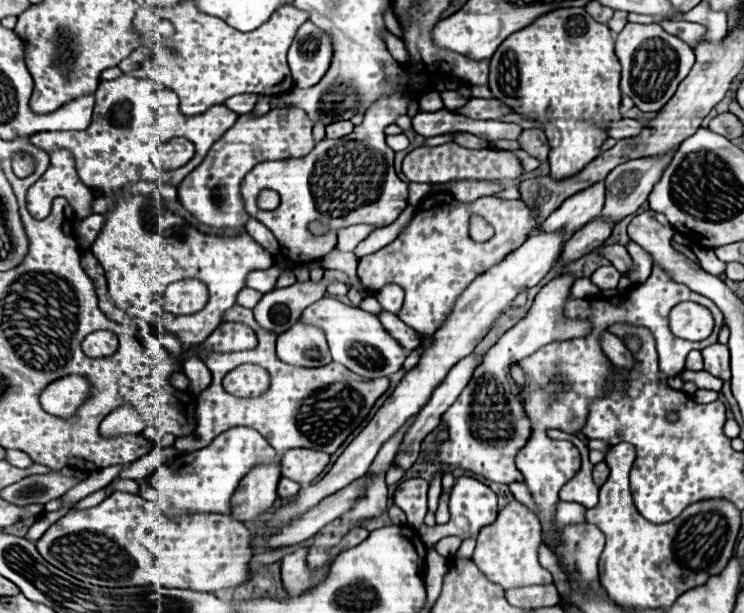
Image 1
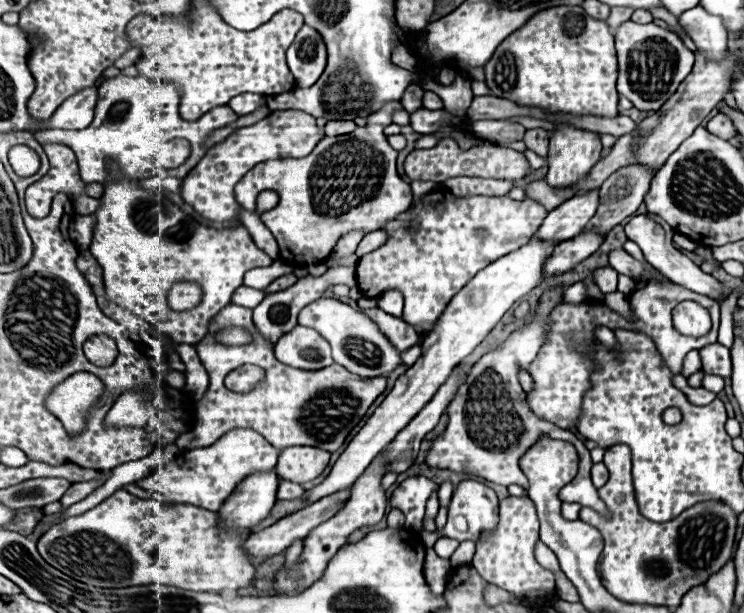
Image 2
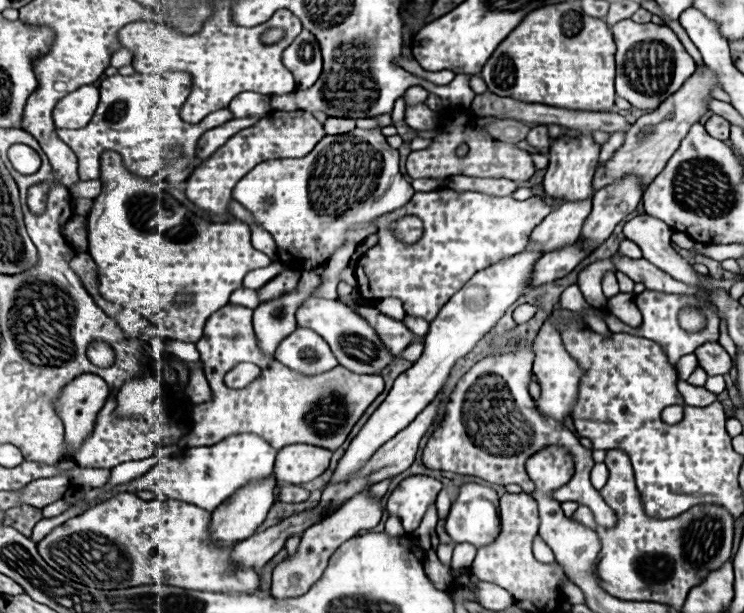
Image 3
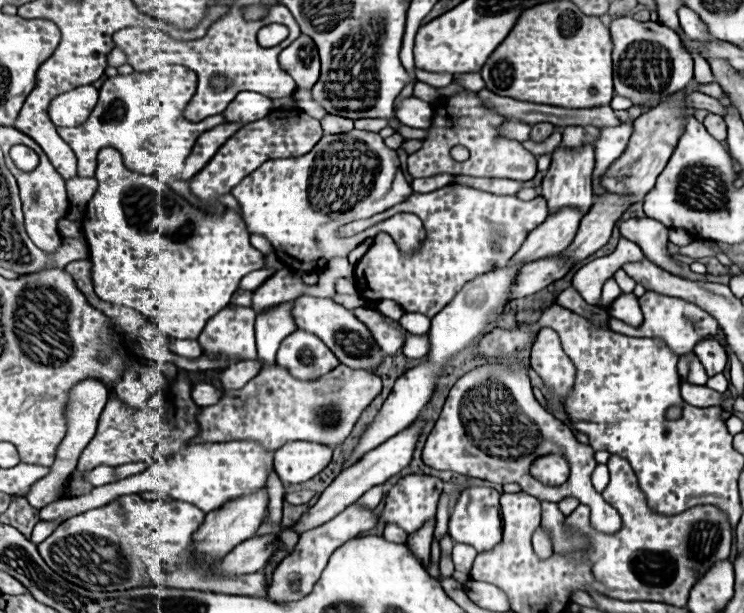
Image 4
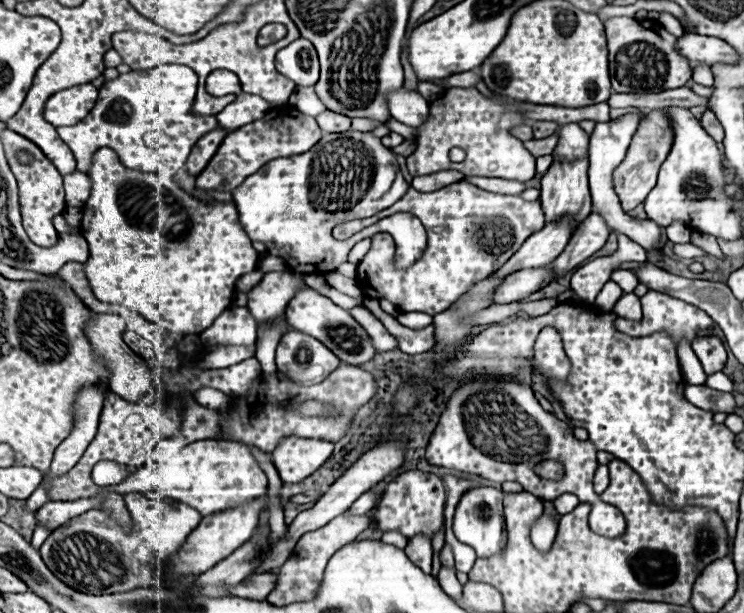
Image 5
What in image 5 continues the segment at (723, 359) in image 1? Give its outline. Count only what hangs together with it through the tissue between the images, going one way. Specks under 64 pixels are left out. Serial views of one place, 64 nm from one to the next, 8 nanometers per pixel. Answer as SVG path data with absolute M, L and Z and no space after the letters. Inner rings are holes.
M696 336L696 340L692 340L692 350L706 374L714 374L726 364L726 348L718 336Z

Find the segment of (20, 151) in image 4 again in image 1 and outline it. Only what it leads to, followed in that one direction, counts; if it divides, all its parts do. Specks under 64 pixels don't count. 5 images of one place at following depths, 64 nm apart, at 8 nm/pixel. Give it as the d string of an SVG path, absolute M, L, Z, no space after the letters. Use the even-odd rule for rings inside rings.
M18 152L18 154L12 156L12 169L18 178L26 178L34 172L34 158Z

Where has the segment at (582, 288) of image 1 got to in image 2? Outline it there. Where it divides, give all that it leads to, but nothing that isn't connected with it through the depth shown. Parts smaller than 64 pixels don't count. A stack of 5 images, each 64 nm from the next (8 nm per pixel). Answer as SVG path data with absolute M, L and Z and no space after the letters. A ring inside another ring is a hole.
M576 282L576 284L568 286L566 292L564 292L564 302L566 304L582 304L582 302L586 302L586 286L584 286L584 282Z

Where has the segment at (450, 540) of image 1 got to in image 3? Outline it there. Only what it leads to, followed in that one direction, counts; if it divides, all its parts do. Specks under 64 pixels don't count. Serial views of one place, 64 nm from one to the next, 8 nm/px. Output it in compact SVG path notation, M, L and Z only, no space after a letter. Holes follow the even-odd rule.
M450 542L450 544L440 543L438 545L436 554L442 560L444 566L450 566L450 562L452 562L452 550L454 550L454 542Z

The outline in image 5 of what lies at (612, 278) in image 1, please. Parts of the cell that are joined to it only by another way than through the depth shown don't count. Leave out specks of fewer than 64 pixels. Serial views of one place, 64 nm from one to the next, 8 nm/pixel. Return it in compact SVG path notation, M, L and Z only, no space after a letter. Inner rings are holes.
M606 282L604 288L600 290L600 294L596 296L596 302L594 302L594 304L596 304L600 310L612 310L614 304L620 300L622 294L624 294L624 292L620 290L618 284L614 284L614 282Z

